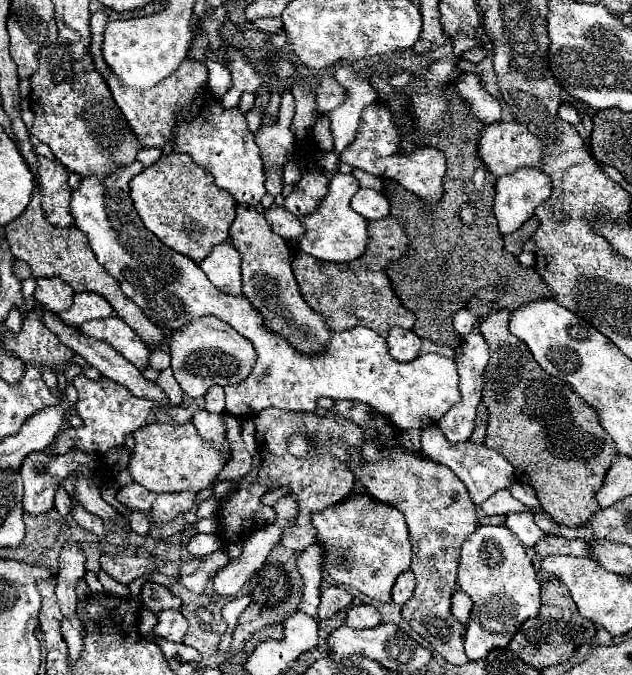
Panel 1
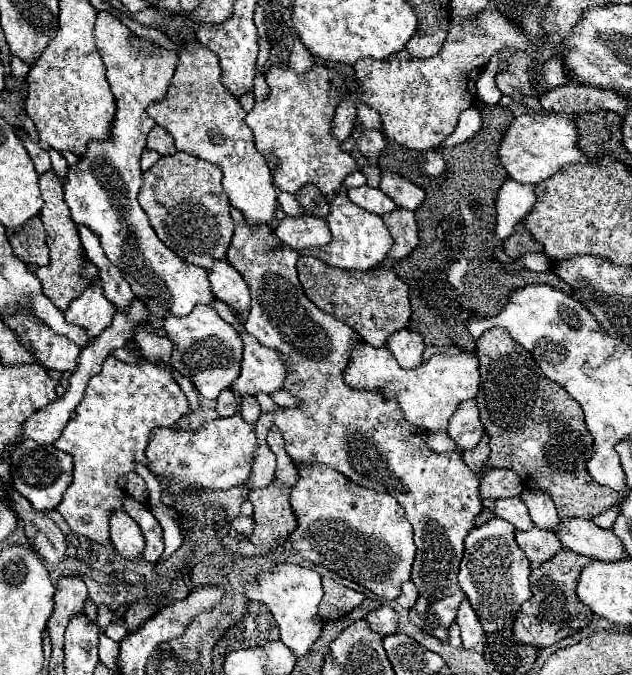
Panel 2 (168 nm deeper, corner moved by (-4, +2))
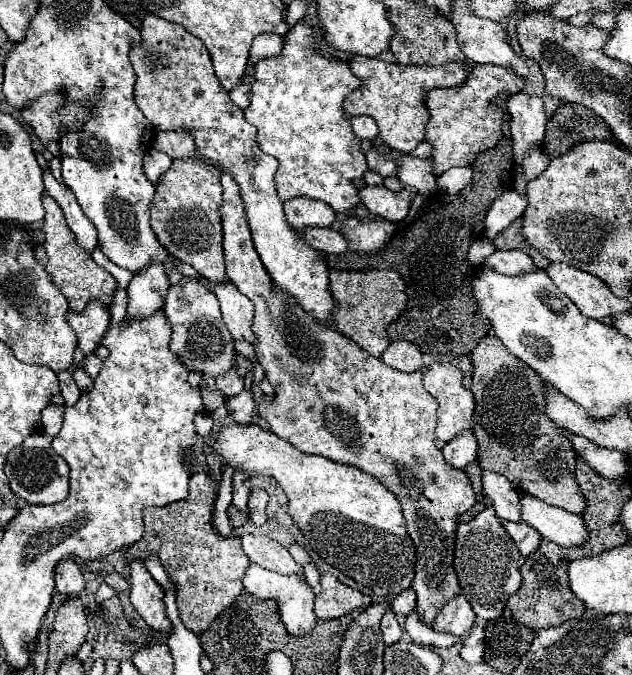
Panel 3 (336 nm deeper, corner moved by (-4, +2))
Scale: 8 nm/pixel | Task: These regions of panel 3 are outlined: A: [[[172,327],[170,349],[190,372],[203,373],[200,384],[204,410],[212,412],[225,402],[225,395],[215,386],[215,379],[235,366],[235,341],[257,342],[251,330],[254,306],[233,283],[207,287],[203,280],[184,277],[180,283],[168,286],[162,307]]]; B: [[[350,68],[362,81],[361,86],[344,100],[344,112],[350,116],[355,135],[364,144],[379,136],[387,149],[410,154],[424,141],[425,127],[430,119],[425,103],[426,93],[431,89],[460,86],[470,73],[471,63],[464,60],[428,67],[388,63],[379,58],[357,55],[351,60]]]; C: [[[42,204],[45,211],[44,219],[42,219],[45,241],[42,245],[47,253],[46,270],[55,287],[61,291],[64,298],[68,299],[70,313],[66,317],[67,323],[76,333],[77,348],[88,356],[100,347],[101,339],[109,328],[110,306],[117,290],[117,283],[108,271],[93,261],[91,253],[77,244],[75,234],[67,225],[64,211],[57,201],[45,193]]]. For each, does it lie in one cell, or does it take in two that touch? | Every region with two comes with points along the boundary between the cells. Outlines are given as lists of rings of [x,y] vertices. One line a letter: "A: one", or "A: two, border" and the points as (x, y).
A: two, border (211, 287), (219, 302), (222, 321), (233, 342)
B: two, border (350, 118), (356, 115), (369, 116), (377, 125), (378, 135)
C: two, border (109, 310), (100, 302), (91, 300), (79, 312), (70, 312)

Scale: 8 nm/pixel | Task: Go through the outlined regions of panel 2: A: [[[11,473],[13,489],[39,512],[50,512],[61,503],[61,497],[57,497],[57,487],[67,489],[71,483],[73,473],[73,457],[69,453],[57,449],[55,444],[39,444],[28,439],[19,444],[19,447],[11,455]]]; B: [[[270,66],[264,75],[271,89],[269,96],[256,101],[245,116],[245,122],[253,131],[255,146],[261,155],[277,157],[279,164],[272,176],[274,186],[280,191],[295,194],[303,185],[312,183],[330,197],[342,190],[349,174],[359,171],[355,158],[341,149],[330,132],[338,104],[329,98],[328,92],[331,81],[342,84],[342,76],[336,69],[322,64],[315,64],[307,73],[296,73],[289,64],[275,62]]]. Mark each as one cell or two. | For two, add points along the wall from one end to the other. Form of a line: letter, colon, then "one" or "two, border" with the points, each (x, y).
A: one
B: one

